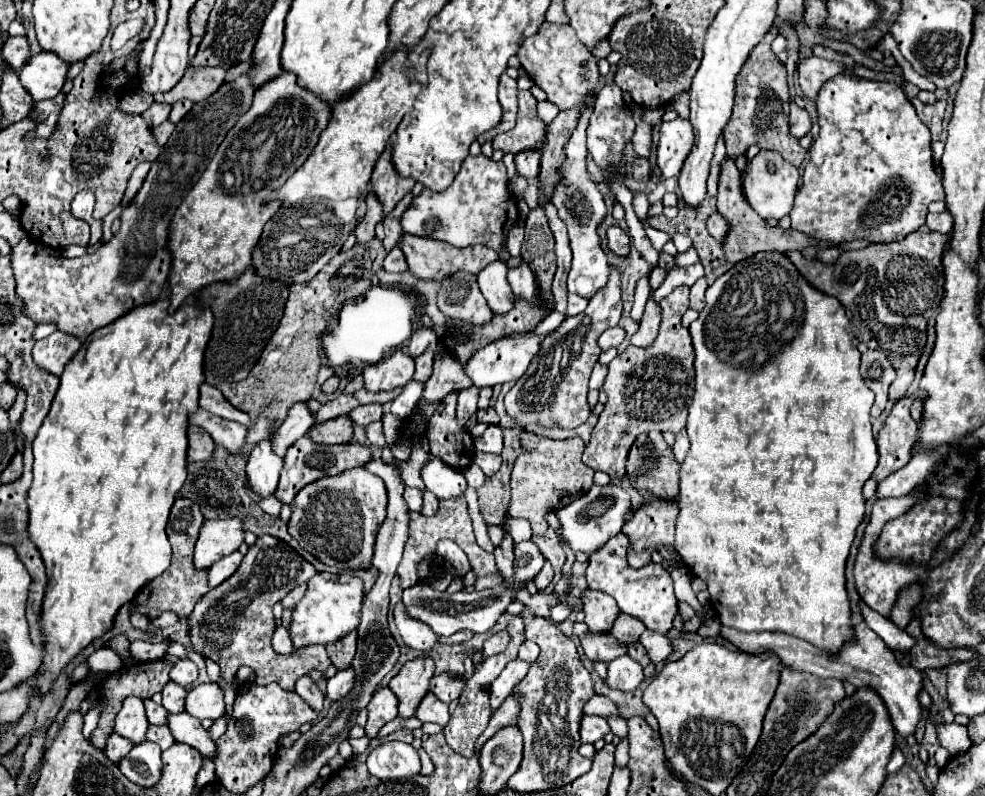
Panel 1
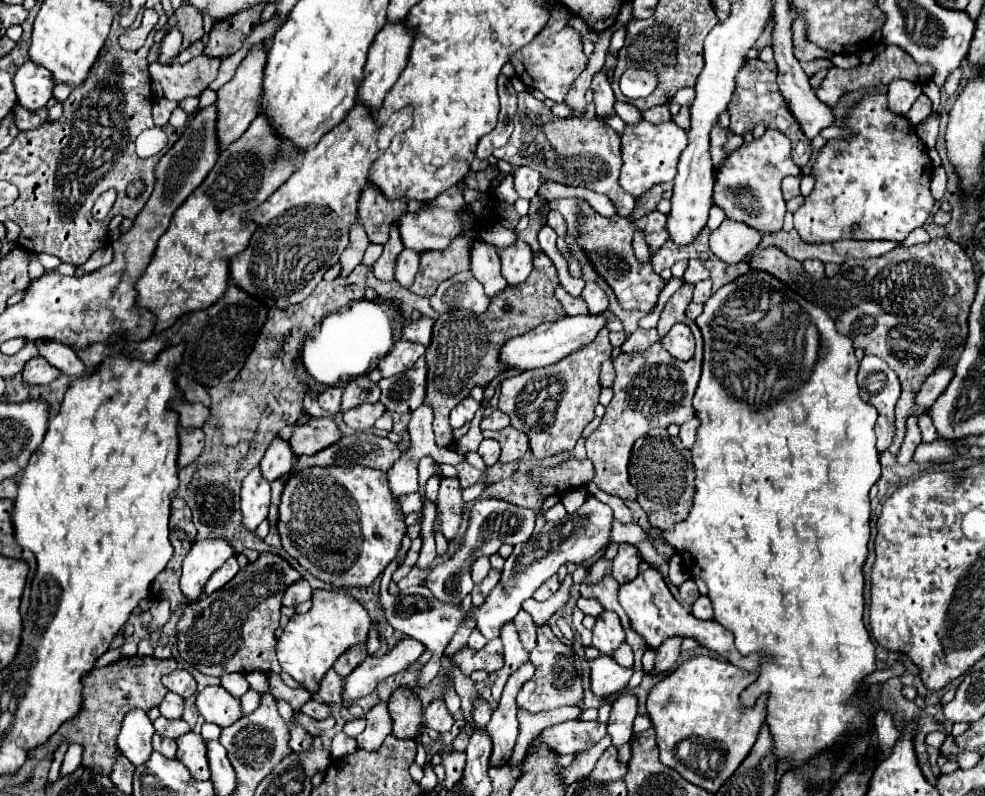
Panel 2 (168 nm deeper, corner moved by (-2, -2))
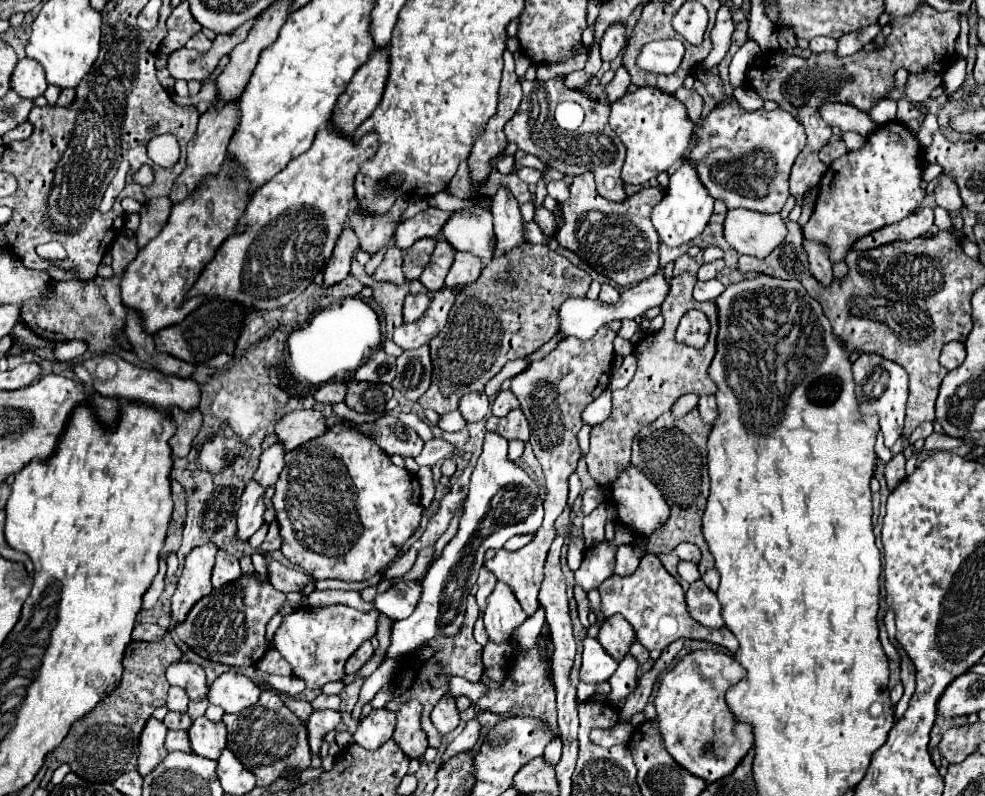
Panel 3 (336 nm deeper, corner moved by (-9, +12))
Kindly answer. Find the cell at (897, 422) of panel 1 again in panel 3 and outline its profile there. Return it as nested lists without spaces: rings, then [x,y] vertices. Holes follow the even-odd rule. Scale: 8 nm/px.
[[[950,342],[942,348],[942,354],[940,354],[940,364],[946,368],[946,370],[954,370],[958,368],[962,362],[964,362],[964,356],[966,356],[966,350],[964,350],[964,342]]]

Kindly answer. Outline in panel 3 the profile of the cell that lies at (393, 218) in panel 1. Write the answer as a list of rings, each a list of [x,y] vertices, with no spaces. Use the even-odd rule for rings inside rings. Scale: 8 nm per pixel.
[[[394,246],[386,250],[386,256],[378,270],[374,272],[374,280],[378,282],[392,282],[392,284],[402,284],[404,274],[402,274],[402,252]]]

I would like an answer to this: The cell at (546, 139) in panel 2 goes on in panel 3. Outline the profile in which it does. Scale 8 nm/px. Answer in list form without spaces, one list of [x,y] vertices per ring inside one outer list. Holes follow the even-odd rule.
[[[556,76],[546,82],[524,80],[522,92],[524,94],[522,94],[522,102],[518,106],[518,112],[504,128],[508,142],[516,142],[520,150],[538,156],[542,162],[550,164],[552,168],[560,170],[566,176],[578,176],[580,172],[586,172],[586,170],[594,172],[598,194],[608,200],[622,202],[626,198],[626,192],[624,192],[624,184],[620,180],[620,170],[624,164],[626,150],[624,150],[622,140],[616,136],[616,132],[608,124],[610,106],[600,104],[598,100],[590,100],[582,90],[566,88],[564,76]],[[564,100],[574,100],[582,108],[586,108],[586,120],[574,132],[560,130],[558,124],[554,122],[554,110]]]

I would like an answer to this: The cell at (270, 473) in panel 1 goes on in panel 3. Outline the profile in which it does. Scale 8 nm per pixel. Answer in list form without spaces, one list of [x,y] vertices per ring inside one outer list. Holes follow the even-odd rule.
[[[250,480],[240,496],[240,508],[236,512],[236,536],[240,540],[248,540],[262,524],[262,516],[264,516],[264,502],[262,502],[262,496],[264,496],[264,488]]]

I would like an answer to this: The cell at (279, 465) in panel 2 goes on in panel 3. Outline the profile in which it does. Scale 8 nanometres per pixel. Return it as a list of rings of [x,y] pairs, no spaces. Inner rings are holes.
[[[274,444],[266,452],[262,452],[258,470],[254,472],[254,480],[258,480],[262,488],[274,486],[282,468],[284,468],[284,450],[282,450],[282,444]]]

